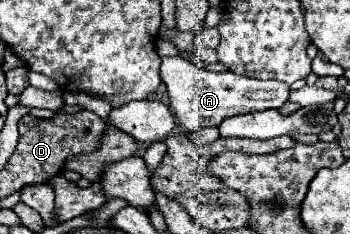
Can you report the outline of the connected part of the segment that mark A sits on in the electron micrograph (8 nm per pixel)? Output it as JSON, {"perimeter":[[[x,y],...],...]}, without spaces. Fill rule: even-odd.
{"perimeter":[[[181,55],[161,57],[161,79],[167,85],[167,93],[171,101],[169,107],[171,111],[175,111],[175,117],[185,133],[197,133],[207,127],[217,127],[225,117],[231,115],[281,107],[289,95],[287,83],[239,77],[231,71],[211,73]]]}

